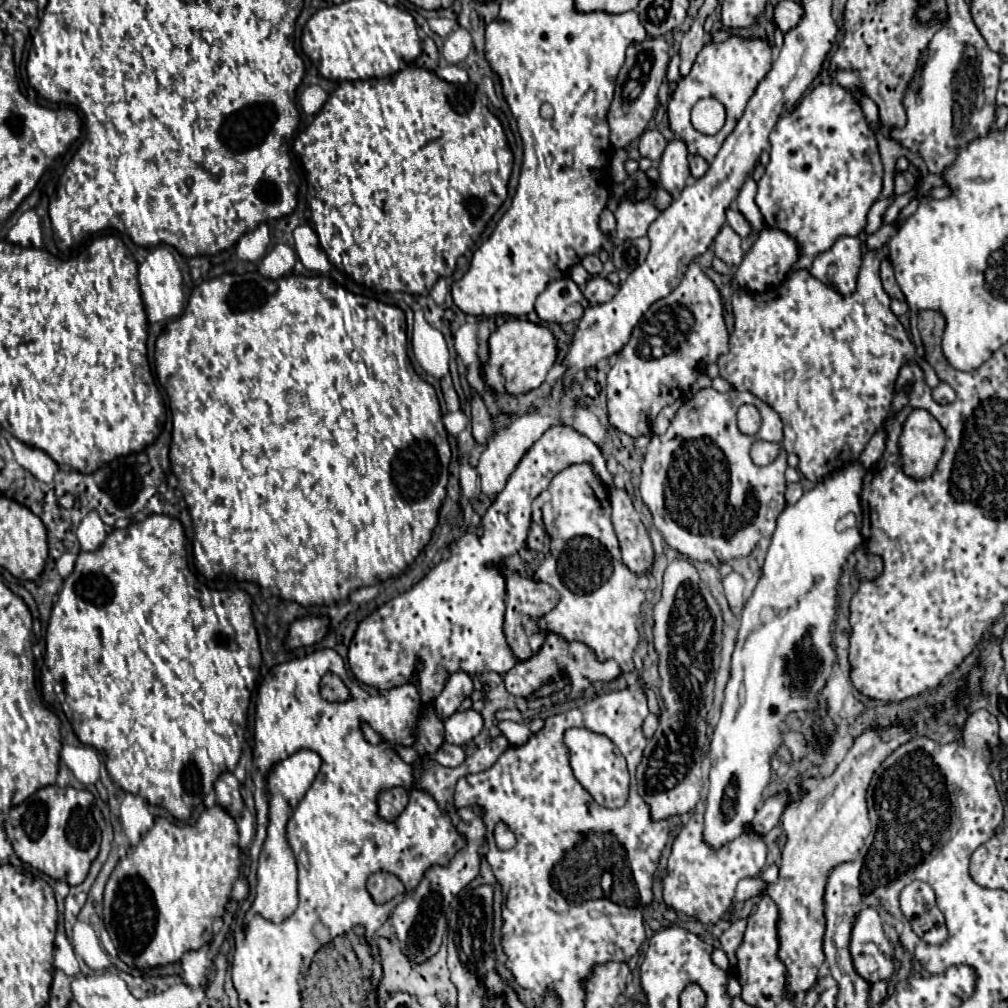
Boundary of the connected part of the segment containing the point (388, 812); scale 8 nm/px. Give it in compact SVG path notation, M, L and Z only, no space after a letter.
M391 788L379 794L379 816L385 820L395 820L405 809L409 792L404 788Z

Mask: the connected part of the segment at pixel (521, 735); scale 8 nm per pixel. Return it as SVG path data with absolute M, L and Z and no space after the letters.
M504 720L498 722L498 727L512 746L525 744L529 740L529 736L531 736L531 730L524 723Z

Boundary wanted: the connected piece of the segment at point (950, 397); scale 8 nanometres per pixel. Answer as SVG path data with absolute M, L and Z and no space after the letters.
M943 381L939 386L932 390L932 396L934 400L942 405L953 402L956 399L956 393L949 385Z

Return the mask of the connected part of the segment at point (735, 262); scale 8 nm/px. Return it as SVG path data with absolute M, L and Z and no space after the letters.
M725 224L719 234L715 236L713 242L715 256L721 258L727 266L739 266L743 260L743 248L741 248L741 238L733 232L729 224Z

